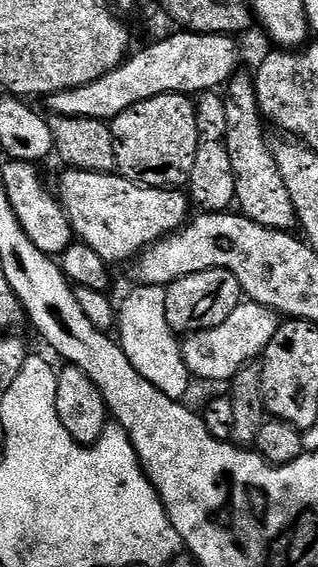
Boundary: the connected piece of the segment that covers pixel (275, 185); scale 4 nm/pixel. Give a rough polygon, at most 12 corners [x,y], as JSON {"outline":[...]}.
{"outline":[[253,75],[225,84],[227,153],[240,214],[298,226]]}

